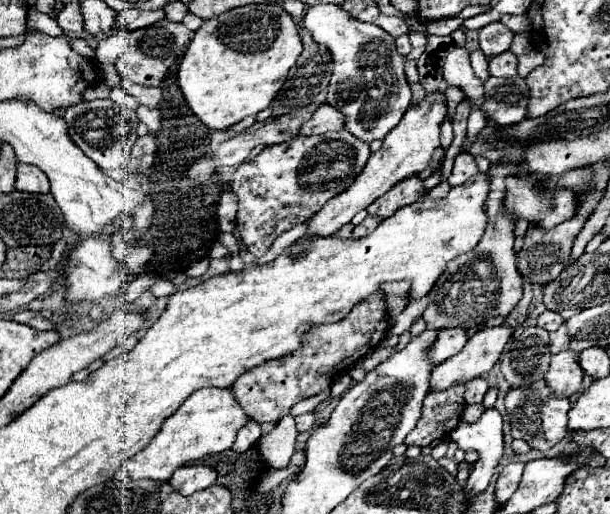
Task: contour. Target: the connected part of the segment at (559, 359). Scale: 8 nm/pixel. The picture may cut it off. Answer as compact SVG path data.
M567 349L567 351L553 355L549 361L545 381L557 397L575 395L581 387L581 381L583 381L583 369L577 361L577 353Z

